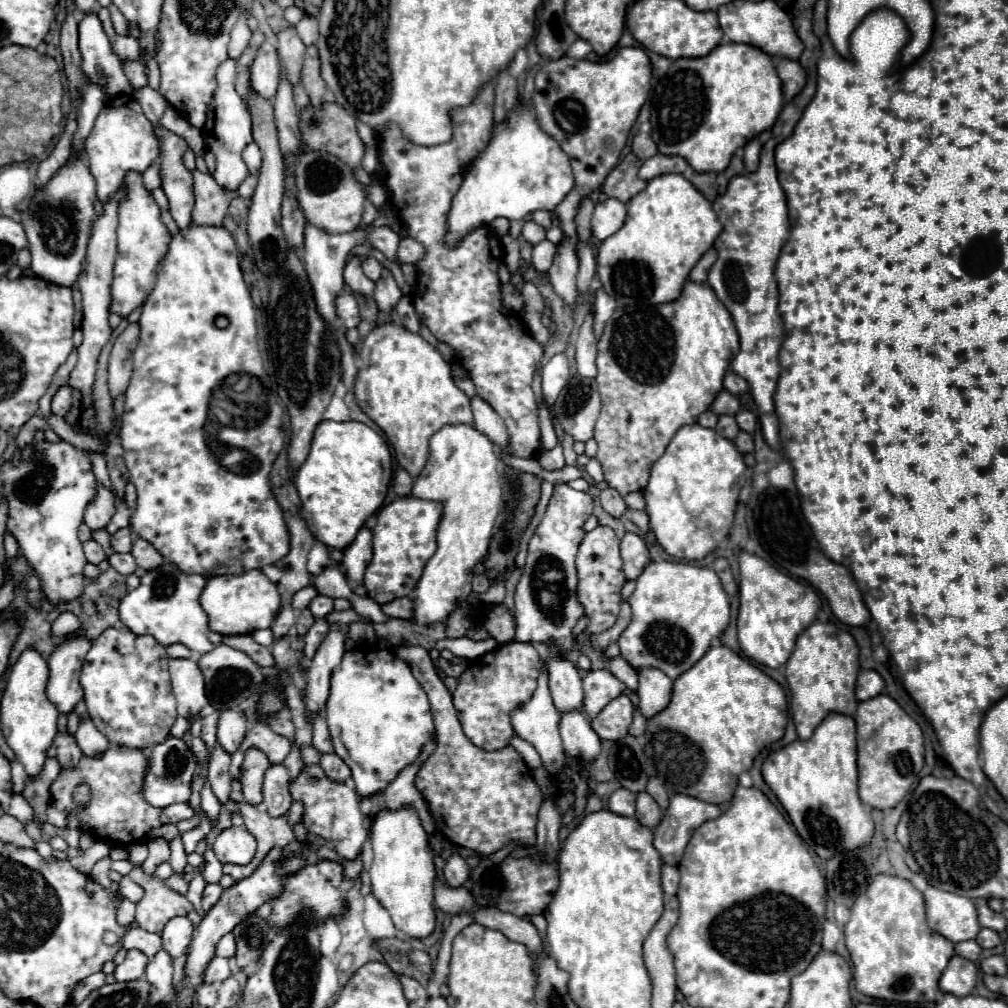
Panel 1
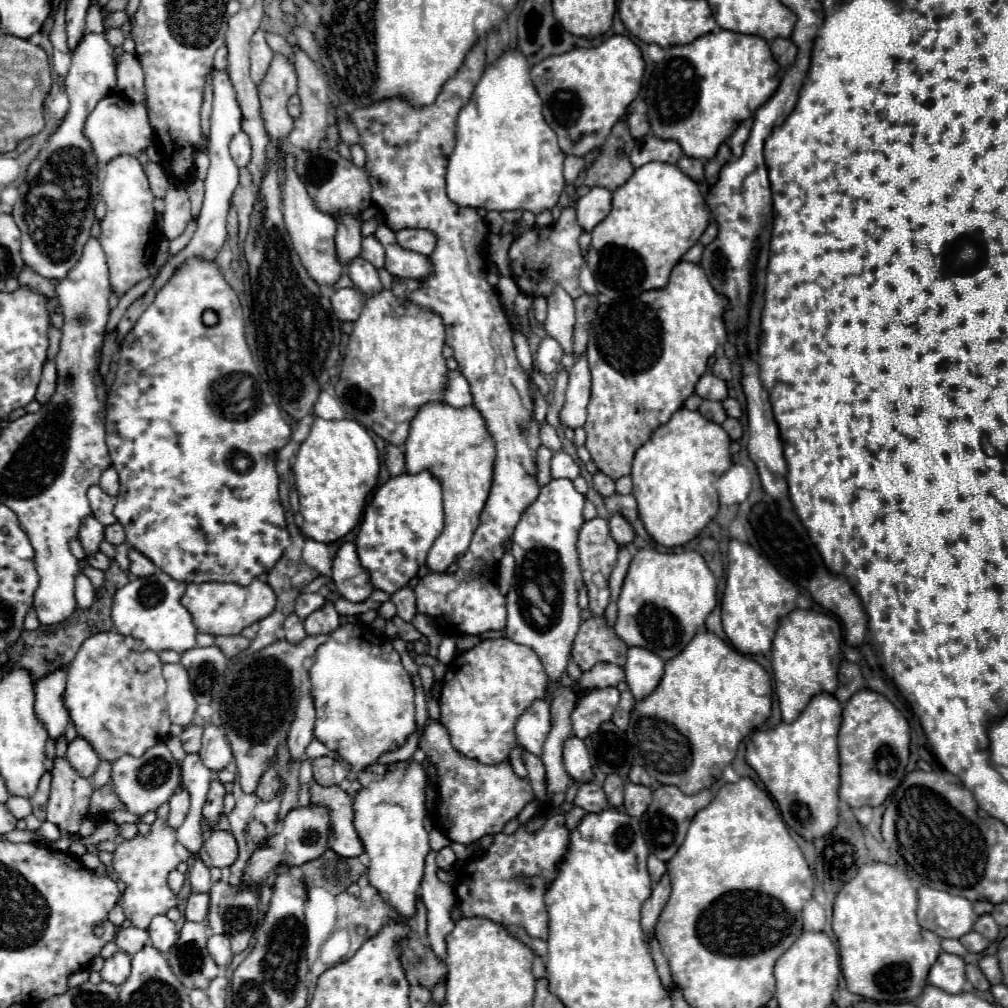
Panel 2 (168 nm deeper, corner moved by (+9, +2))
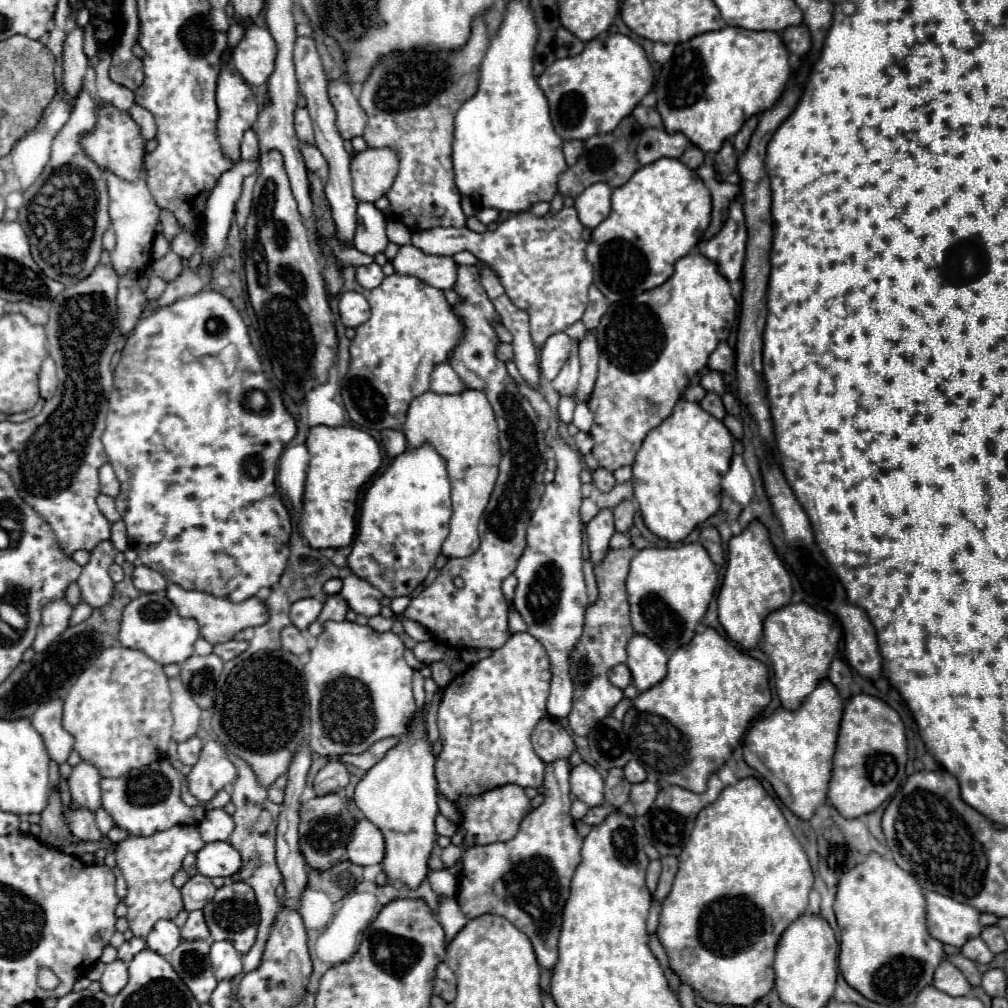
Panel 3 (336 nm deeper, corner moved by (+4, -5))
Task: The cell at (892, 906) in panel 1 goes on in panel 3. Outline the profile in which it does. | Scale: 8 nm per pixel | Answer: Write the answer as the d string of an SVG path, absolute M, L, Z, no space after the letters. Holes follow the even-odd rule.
M877 853L849 869L837 887L835 915L841 932L839 972L865 999L905 1007L915 1003L919 991L933 983L933 973L943 953L943 943L931 939L925 927L925 897L919 883Z

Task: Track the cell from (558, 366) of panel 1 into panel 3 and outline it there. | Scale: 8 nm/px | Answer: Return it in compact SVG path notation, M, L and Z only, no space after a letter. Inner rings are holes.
M565 333L551 335L541 349L539 357L541 375L547 379L555 379L567 357L569 357L569 337Z

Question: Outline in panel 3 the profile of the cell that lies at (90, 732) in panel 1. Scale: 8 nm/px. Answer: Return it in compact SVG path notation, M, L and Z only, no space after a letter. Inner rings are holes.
M81 761L73 767L73 773L67 779L71 789L73 803L81 803L81 807L89 807L91 811L101 807L101 775L95 765Z

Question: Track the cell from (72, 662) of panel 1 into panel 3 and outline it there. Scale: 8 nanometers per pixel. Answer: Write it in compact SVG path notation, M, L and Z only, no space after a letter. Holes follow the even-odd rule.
M51 699L49 703L43 703L31 717L35 731L45 741L49 757L59 765L67 761L69 751L73 749L73 737L63 729L61 715L63 715L63 701Z

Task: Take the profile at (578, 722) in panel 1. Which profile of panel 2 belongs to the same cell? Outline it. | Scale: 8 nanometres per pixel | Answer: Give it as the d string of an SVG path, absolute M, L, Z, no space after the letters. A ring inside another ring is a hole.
M570 736L564 744L564 766L568 776L576 782L576 784L586 784L594 780L594 772L592 772L592 764L588 758L588 750L584 746L584 742L576 736Z

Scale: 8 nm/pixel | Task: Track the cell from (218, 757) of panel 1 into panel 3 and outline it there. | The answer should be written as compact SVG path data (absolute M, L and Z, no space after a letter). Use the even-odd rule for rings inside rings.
M217 807L217 809L207 811L205 819L197 827L205 843L225 841L233 833L233 819L229 813L225 813L223 807Z

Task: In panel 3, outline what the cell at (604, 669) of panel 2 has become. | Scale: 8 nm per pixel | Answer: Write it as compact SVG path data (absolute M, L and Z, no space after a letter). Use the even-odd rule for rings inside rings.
M617 665L609 671L609 681L619 687L619 689L625 689L629 683L631 683L631 671L627 665Z

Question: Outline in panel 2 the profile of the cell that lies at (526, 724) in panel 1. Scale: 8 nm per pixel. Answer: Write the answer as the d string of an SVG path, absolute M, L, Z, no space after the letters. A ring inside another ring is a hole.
M536 700L516 722L516 738L522 748L540 756L544 740L550 732L550 704Z

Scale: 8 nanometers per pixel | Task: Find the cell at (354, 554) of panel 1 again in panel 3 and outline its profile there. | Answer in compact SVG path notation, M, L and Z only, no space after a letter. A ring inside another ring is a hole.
M349 573L343 579L343 589L339 595L347 601L349 609L353 609L359 615L373 617L373 615L379 615L379 611L381 611L383 593L377 587L373 587L369 581L365 581L353 573Z

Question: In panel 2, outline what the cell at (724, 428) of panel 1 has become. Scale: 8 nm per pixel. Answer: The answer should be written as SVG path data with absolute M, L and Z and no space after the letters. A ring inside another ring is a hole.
M702 400L700 404L700 414L716 424L722 424L726 420L726 412L722 408L722 402L716 402L716 400Z

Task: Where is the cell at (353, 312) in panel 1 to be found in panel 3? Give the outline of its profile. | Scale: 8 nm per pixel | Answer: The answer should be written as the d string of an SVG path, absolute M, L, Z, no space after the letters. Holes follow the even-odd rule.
M357 291L343 293L339 299L339 315L345 327L357 329L361 323L365 323L365 319L369 319L369 303L365 295Z

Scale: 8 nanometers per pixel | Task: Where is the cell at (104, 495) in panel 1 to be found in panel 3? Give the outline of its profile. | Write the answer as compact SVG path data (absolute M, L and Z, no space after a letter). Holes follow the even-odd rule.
M101 541L91 551L89 563L83 567L77 583L81 587L81 601L91 607L103 607L113 597L113 581L109 577L109 565L113 563L115 549L111 541Z

